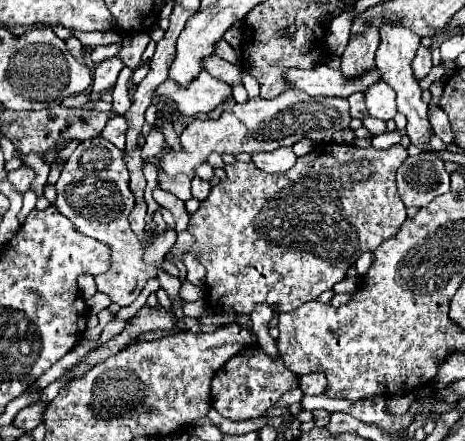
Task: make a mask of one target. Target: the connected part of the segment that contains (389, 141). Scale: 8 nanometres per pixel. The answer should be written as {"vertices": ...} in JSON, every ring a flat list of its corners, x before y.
{"vertices":[[401,130,401,132,385,132,385,134,375,136,375,138,371,140,371,146,373,146,373,148,389,148,389,146,393,146,393,144,399,144,403,136,405,136,405,130]]}

